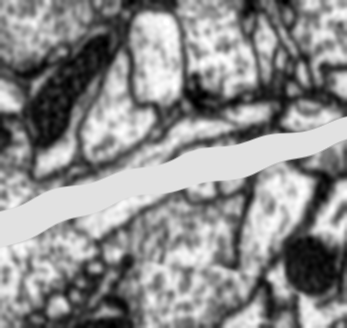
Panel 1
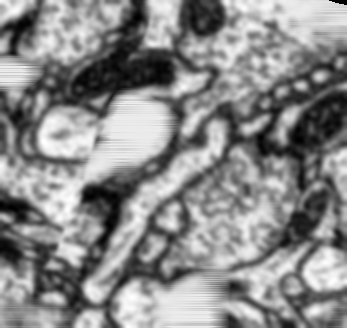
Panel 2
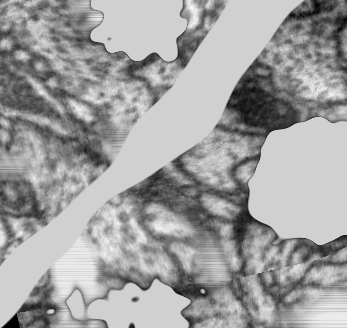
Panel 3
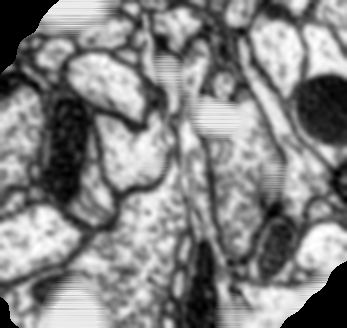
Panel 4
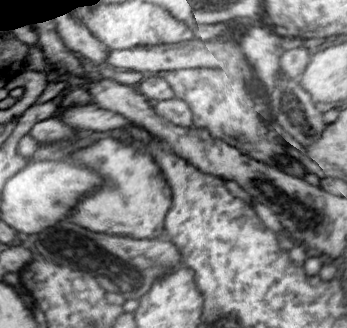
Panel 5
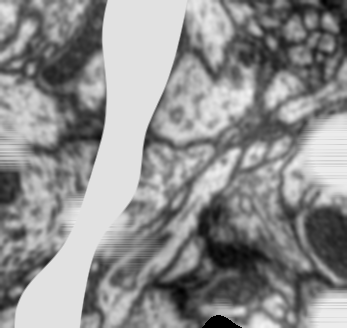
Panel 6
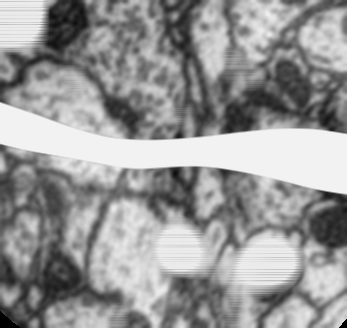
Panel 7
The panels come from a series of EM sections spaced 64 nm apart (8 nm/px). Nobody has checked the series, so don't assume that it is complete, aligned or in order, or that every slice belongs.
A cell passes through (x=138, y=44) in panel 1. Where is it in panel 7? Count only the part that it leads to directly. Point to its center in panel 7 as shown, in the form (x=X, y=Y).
(x=88, y=320)

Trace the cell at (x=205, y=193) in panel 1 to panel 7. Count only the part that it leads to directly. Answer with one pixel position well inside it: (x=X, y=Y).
(x=214, y=237)

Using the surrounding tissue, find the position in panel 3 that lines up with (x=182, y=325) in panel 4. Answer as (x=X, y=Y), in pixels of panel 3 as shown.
(x=17, y=70)

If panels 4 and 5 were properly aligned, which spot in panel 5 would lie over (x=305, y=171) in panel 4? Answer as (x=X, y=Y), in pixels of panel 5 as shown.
(x=256, y=41)

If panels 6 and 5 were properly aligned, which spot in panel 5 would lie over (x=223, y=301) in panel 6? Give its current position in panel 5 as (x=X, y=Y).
(x=297, y=111)

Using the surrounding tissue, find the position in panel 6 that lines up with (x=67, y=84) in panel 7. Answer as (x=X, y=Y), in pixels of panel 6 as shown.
(x=22, y=129)

